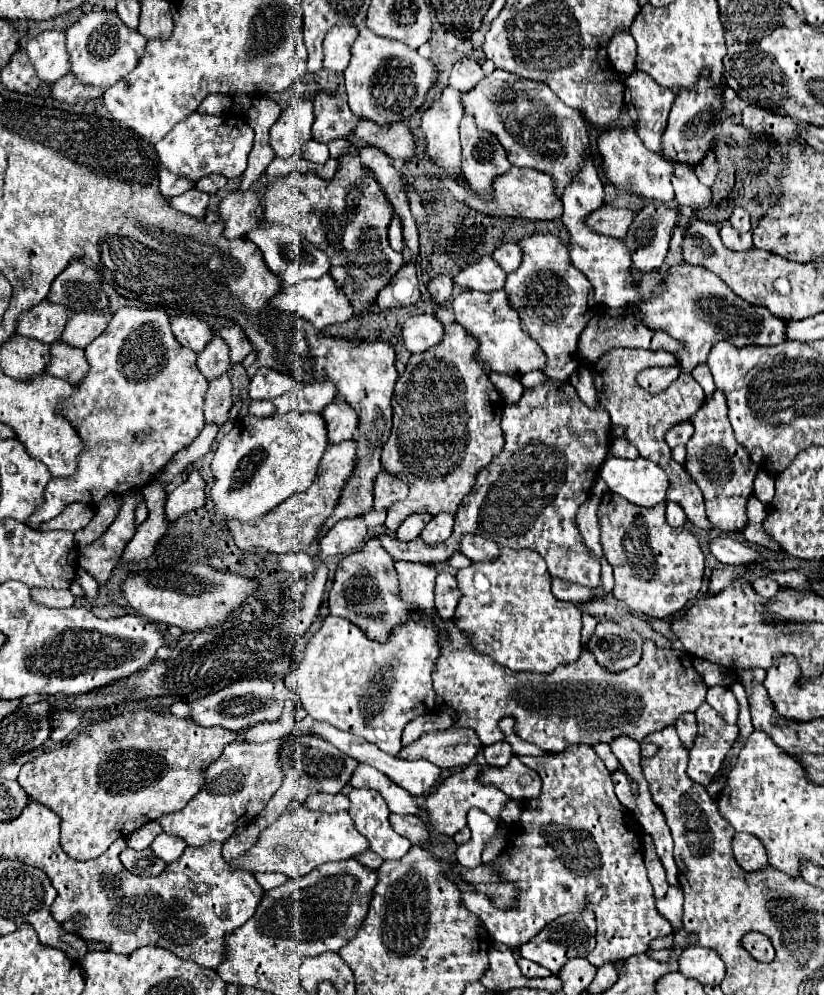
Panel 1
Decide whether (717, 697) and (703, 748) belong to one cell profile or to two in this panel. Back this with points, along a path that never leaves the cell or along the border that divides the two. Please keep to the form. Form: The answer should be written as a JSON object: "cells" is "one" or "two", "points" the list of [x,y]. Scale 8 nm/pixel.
{"cells":"two","points":[[706,701],[716,710],[722,720],[737,725]]}

